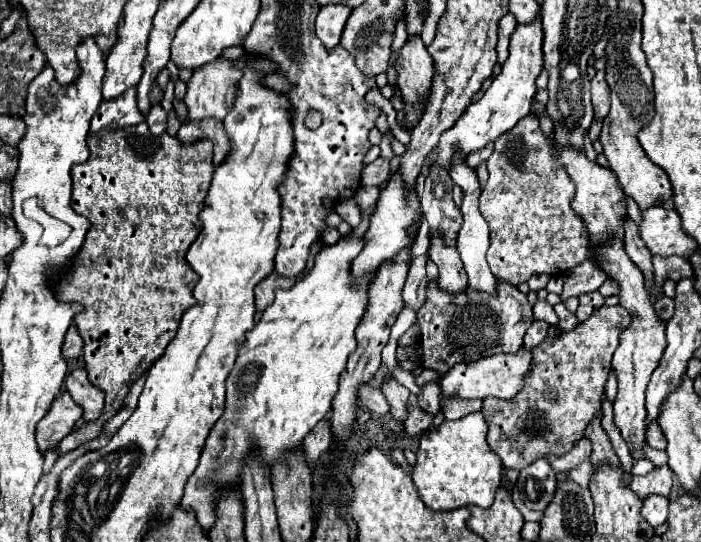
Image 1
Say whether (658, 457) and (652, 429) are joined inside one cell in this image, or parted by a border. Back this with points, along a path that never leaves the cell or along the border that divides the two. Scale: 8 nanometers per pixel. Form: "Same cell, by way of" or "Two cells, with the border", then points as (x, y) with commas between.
Two cells, with the border (646, 443), (649, 446), (651, 446), (651, 448), (665, 451)

